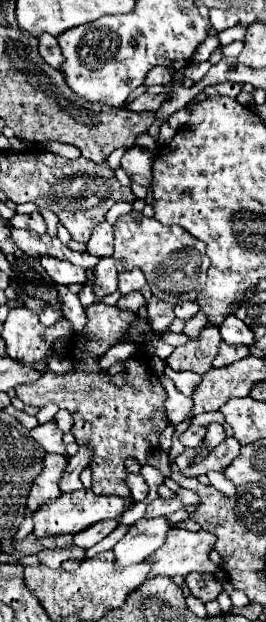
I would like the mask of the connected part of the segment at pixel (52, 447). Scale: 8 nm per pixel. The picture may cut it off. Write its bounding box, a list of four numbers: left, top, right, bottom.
[31,421,67,457]

